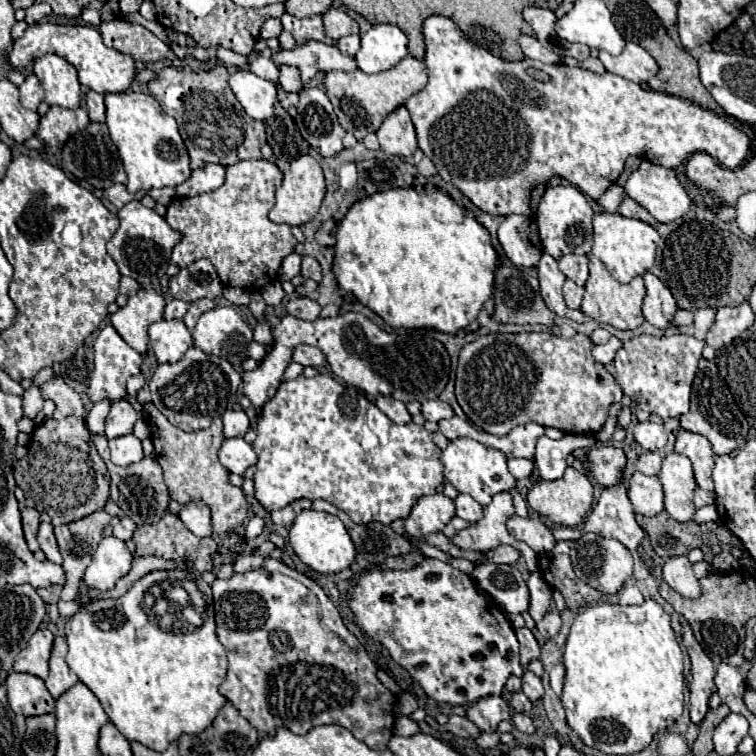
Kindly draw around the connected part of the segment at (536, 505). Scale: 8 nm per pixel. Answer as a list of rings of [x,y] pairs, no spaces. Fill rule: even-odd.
[[[569,466],[569,468],[565,470],[565,476],[559,478],[559,480],[553,480],[553,482],[539,480],[539,482],[529,490],[529,494],[527,494],[527,504],[529,504],[537,514],[541,514],[541,516],[545,516],[547,520],[551,520],[553,524],[561,524],[561,526],[575,528],[575,526],[579,526],[579,524],[585,520],[587,512],[589,512],[591,506],[593,506],[593,486],[591,486],[589,478],[587,478],[581,470]]]

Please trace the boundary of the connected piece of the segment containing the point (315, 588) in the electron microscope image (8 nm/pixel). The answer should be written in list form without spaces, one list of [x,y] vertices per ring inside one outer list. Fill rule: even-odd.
[[[269,558],[263,568],[245,574],[233,574],[229,580],[215,580],[213,606],[217,620],[219,642],[227,650],[227,678],[221,684],[221,694],[259,730],[273,734],[279,726],[295,734],[305,734],[313,726],[339,724],[365,742],[373,750],[385,750],[393,736],[393,702],[395,694],[387,690],[375,676],[377,666],[365,652],[363,644],[345,628],[337,608],[327,598],[323,588],[307,578],[307,586],[281,572],[297,572],[281,560]]]

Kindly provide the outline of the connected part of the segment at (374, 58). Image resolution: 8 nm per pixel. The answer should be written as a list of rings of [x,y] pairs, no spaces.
[[[377,24],[361,36],[361,50],[355,60],[363,72],[375,74],[391,70],[407,54],[407,36],[393,24]]]

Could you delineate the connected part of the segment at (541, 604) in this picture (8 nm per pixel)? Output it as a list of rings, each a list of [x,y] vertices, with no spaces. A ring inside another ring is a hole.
[[[531,572],[529,580],[527,580],[527,586],[529,586],[529,592],[531,592],[531,604],[529,604],[529,614],[535,622],[539,622],[549,604],[551,604],[551,588],[549,584],[539,576],[539,572]]]

